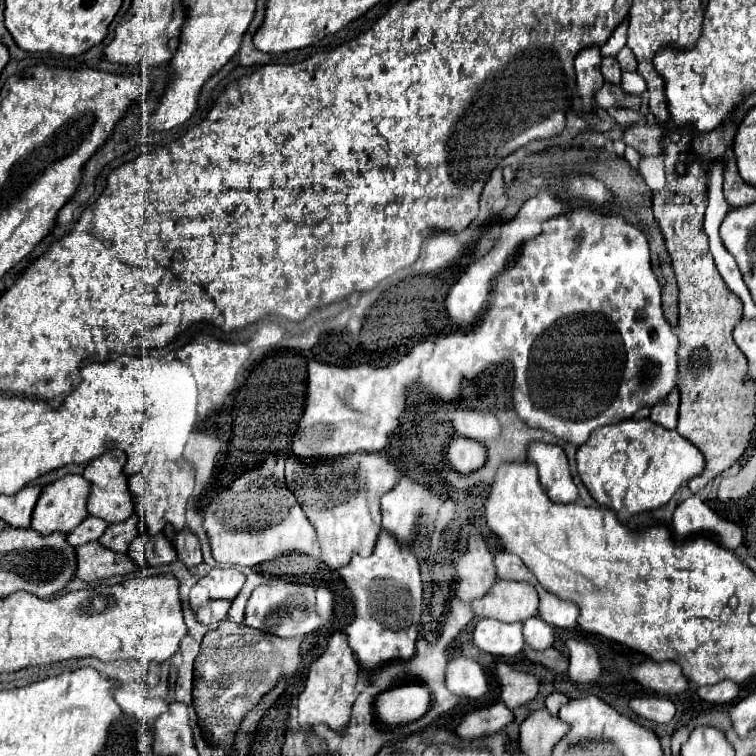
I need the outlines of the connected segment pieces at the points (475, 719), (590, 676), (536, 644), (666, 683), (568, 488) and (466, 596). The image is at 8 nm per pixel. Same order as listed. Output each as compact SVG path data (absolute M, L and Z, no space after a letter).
M494 703L488 709L480 709L462 717L456 733L460 739L480 739L506 729L514 721L512 711L504 703Z
M570 639L566 645L570 651L570 669L568 669L570 677L578 683L596 681L602 675L602 665L598 661L596 649L576 639Z
M530 617L528 621L524 621L524 639L532 649L544 651L554 643L554 629L540 617Z
M644 661L632 669L632 677L660 695L678 695L690 685L674 661Z
M532 443L528 447L528 461L538 467L540 483L554 503L578 501L578 489L572 481L568 459L562 447Z
M472 535L468 541L468 551L456 563L458 589L456 597L464 603L472 603L484 597L498 575L494 569L494 555L490 553L482 535Z

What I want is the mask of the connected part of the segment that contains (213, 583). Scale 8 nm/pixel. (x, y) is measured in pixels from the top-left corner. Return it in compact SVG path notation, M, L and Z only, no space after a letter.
M222 567L222 569L212 569L206 577L200 579L200 585L208 589L210 599L234 599L242 585L244 585L244 575L236 567Z

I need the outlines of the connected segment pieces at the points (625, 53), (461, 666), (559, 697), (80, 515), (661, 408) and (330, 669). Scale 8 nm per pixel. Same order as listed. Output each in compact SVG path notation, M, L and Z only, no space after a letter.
M624 47L624 49L618 53L616 59L618 59L622 71L636 71L636 57L634 57L634 53L630 51L630 47Z
M456 657L446 667L446 685L458 697L480 699L488 693L484 669L470 657Z
M552 693L552 695L548 695L548 699L546 699L546 709L548 709L548 713L552 715L552 717L558 717L558 709L564 705L564 703L568 703L570 699L566 697L566 695L562 695L562 693Z
M66 475L62 479L56 479L54 483L42 489L42 495L34 507L32 529L42 535L50 535L54 531L70 533L88 517L88 509L86 509L88 497L90 497L90 483L82 475Z
M674 389L664 401L656 403L650 411L650 419L666 429L676 429L678 421L678 403L680 403L680 391Z
M344 633L332 635L324 655L312 663L304 693L298 697L298 723L302 727L324 723L332 731L342 733L352 715L352 705L356 701L358 677L360 677L360 665L356 661L356 655L348 647L346 635Z

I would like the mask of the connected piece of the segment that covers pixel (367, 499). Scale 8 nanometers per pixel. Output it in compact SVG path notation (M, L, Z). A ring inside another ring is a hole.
M354 453L326 459L320 465L306 465L298 459L286 461L286 483L298 499L306 517L314 523L322 561L330 569L348 565L352 555L368 557L380 533L380 497L400 479L398 467L382 453Z

